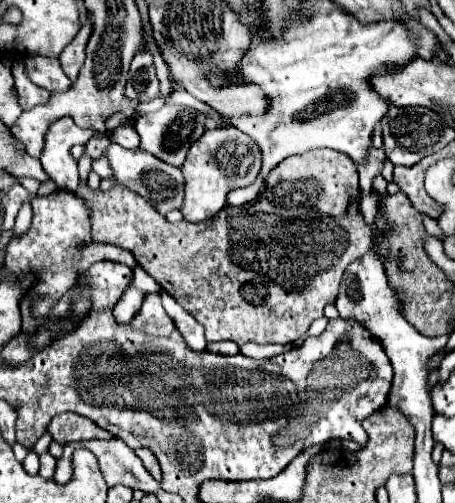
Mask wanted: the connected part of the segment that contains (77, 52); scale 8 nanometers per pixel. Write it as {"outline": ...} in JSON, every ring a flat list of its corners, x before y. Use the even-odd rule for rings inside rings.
{"outline":[[87,17,85,23,81,25,77,37,75,37,75,39,63,49,63,53,59,55,59,61,63,63,63,69,67,71,67,75,69,75,71,81,77,79,79,69,81,69,81,65,83,65,83,61,85,61,85,43,89,41,91,29,93,29,93,25,91,25,91,19]]}

